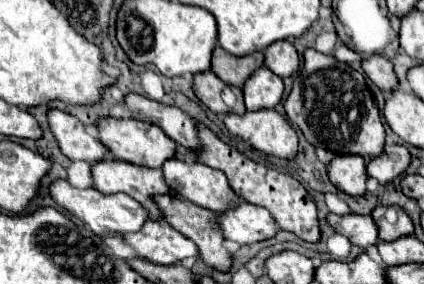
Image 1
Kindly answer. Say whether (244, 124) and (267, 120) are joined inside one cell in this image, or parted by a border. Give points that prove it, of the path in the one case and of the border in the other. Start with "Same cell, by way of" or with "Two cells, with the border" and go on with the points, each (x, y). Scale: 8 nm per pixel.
Same cell, by way of (255, 117)

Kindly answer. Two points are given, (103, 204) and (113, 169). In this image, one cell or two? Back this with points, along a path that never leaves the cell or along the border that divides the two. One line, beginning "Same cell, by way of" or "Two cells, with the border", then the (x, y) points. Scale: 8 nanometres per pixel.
Two cells, with the border (93, 186), (102, 193), (125, 193), (146, 206)

